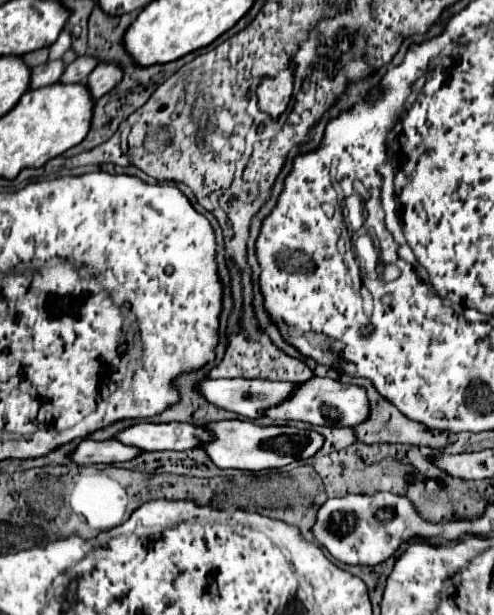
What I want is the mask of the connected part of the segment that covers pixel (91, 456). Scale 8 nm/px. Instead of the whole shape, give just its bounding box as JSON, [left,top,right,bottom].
[71,440,143,466]

